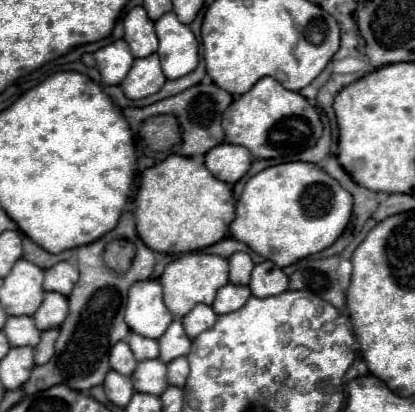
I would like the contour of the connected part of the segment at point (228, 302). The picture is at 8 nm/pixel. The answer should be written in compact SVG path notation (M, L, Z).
M227 284L219 290L211 308L215 310L215 314L229 314L229 312L239 310L247 302L249 296L251 296L251 290L247 286Z

